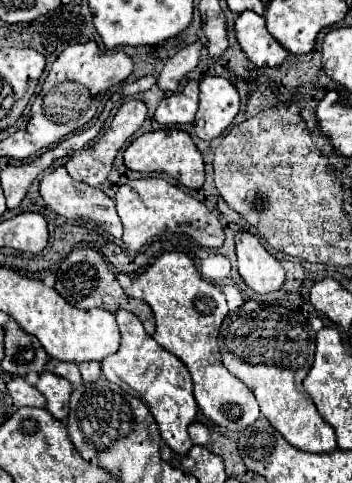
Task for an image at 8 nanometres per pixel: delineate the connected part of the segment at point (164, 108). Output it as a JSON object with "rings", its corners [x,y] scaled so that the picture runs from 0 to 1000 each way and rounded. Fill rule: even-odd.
{"rings":[[[540,166],[517,190],[489,195],[449,215],[438,248],[460,261],[551,253],[551,236],[563,228],[563,190],[563,166]]]}

